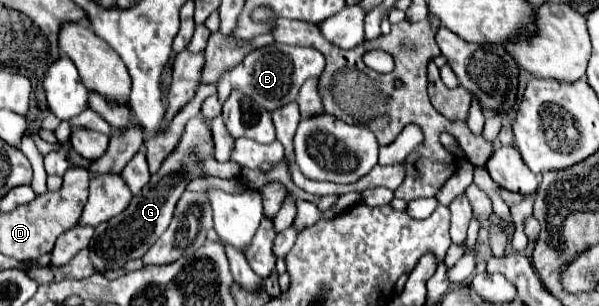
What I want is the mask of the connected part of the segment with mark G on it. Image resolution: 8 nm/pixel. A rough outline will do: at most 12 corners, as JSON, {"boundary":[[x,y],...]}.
{"boundary":[[191,118],[177,148],[89,244],[99,270],[141,258],[169,228],[187,182],[235,178]]}

